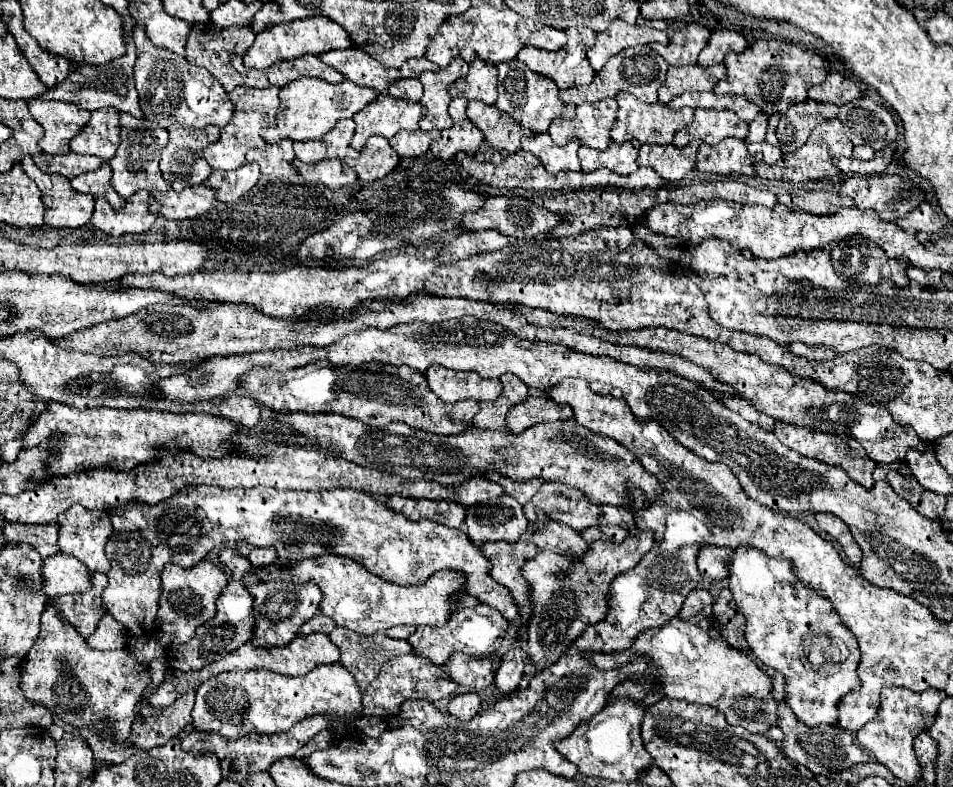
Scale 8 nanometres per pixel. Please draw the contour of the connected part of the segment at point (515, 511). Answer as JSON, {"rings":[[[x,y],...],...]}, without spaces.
{"rings":[[[508,494],[496,498],[496,504],[484,502],[478,506],[470,506],[466,512],[468,538],[474,546],[482,542],[518,540],[528,526],[528,520],[522,512],[522,504]]]}

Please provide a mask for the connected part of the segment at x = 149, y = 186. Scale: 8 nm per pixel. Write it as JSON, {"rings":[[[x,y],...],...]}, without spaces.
{"rings":[[[120,114],[120,130],[122,130],[122,142],[118,146],[116,156],[108,162],[112,168],[112,180],[110,180],[112,188],[122,198],[130,198],[138,190],[166,192],[170,186],[168,186],[168,182],[164,182],[164,178],[158,170],[158,158],[160,158],[162,146],[166,146],[166,142],[168,142],[168,132],[154,122],[136,120],[130,114]]]}

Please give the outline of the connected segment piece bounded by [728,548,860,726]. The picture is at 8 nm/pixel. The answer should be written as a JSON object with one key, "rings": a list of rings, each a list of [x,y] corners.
{"rings":[[[738,548],[730,558],[730,590],[746,618],[746,642],[754,656],[786,678],[786,698],[806,726],[838,722],[838,700],[860,688],[856,668],[860,650],[828,598],[802,586],[790,560],[770,558],[760,550]]]}

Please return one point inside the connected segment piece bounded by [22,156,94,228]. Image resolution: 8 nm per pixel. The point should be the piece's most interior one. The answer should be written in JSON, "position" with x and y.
{"position":[65,208]}

